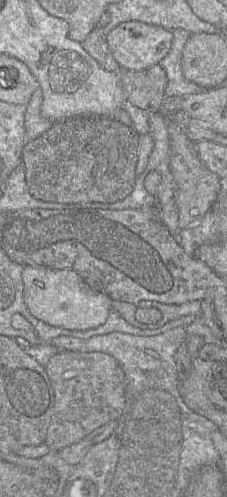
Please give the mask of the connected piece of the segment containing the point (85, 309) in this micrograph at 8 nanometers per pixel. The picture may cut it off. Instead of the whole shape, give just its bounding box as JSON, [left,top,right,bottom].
[22,266,113,331]

